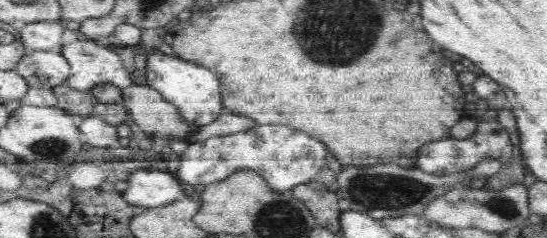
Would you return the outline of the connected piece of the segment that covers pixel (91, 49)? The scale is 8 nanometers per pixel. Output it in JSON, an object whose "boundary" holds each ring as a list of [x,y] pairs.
{"boundary":[[[77,40],[67,45],[61,45],[59,52],[69,62],[70,74],[66,84],[73,89],[89,91],[93,86],[106,83],[125,88],[132,84],[131,73],[123,68],[123,64],[121,64],[117,54],[117,45],[104,47],[93,43],[93,40]]]}

